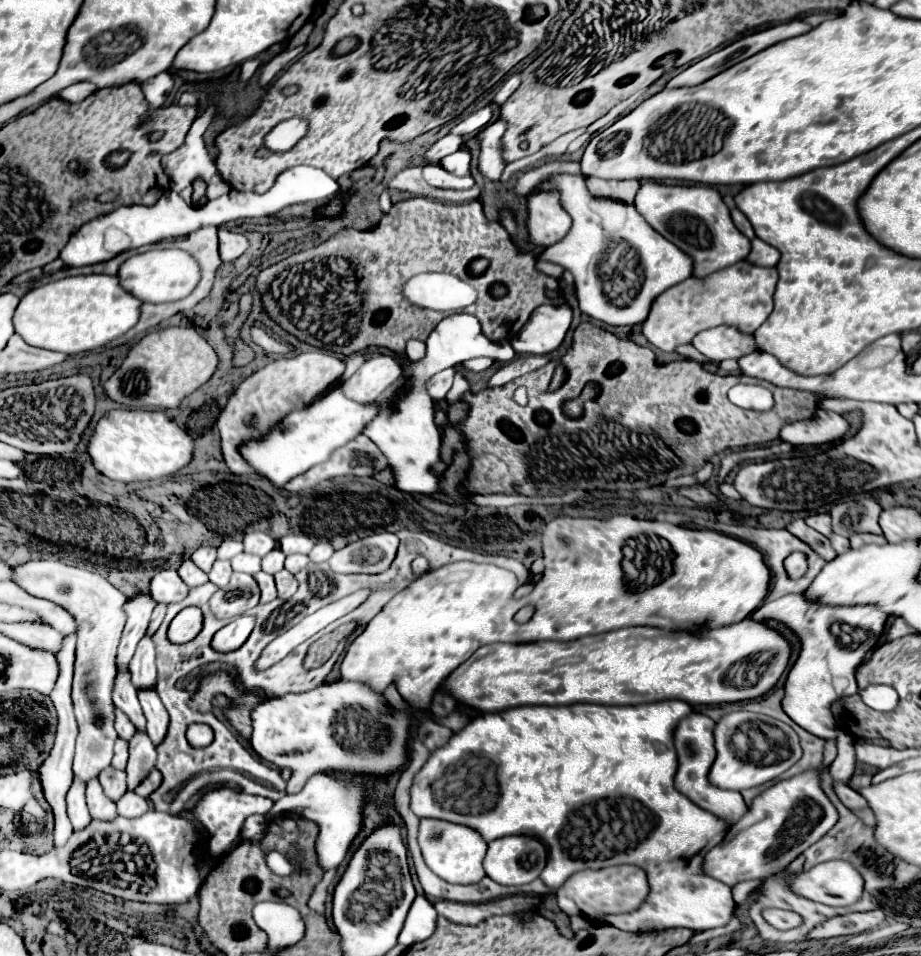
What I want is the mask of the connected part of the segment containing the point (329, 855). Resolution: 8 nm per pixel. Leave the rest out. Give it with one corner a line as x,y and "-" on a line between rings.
318,772
306,782
306,786
298,794
282,796
278,802
274,802
274,806
270,808
270,812
266,816
262,816
262,814
248,816
244,822
244,828
242,828
242,840
248,840
252,844
260,844
262,838
266,836
268,826
274,822
276,816
306,818
306,820
318,824
318,828
320,828
318,838
316,838
316,856
318,856
320,868
324,872
328,872
344,860
352,840
358,836
358,832
362,828
364,800
366,800
366,792
360,786
360,780
350,782
350,780
342,780
338,776
332,776
332,774
320,774

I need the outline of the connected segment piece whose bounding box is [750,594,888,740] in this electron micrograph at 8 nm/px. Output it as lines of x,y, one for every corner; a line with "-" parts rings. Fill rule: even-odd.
790,594
780,600
762,604
758,610
754,610
750,614
750,618
756,622
778,620
780,624
788,626
800,638
800,654
787,676
782,708
798,726
812,732
814,736
824,738
824,740
836,738
838,728
836,728
836,720
832,716
830,704
836,698
858,692
854,670
864,660
864,656
876,646
876,642
884,630
888,614
874,606
856,606
856,608
818,606
818,604
806,602
802,598
802,594
-
832,624
848,624
852,628
862,628
868,632
868,638
862,644
858,644
860,648
846,648
846,646
842,646
838,636
834,636
830,632

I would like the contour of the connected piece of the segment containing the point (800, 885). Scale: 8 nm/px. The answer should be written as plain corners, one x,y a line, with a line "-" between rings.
843,860
820,863
800,874
792,874
788,884
794,894
826,906
854,904
864,890
864,880
858,870

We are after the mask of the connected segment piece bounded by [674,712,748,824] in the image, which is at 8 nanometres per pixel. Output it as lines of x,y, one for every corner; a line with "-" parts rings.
690,712
686,718
682,718
678,722
678,728
674,730
674,748
676,748
676,754
678,754
676,788
682,790
686,796
690,796
690,800
694,800
700,808
706,808
708,812
714,812
716,816
722,816
722,818
730,820
730,824
736,824
738,818
742,818
748,810
744,800
742,800
742,794
714,788
706,780
710,764
716,758
712,730
714,730
714,720
710,720
708,716
700,714
700,712

